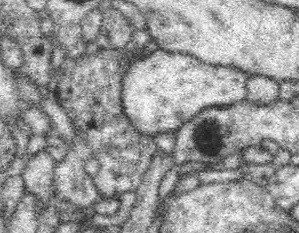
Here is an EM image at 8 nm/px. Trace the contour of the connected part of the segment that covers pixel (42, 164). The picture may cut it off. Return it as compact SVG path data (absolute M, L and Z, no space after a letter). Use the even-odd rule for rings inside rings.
M40 150L36 154L30 154L32 158L24 158L24 170L22 170L22 176L24 176L24 184L26 184L26 190L28 194L46 194L48 192L48 186L46 182L50 182L52 178L52 170L54 170L54 158L48 150Z

